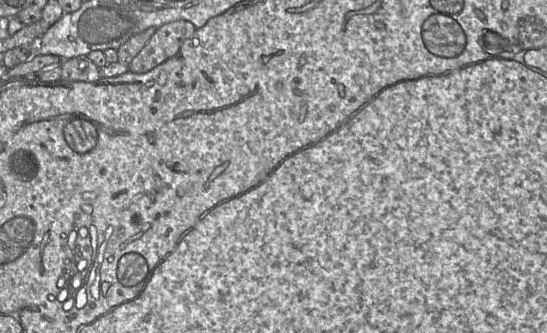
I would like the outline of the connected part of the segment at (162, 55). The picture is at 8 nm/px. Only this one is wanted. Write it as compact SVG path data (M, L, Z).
M177 20L157 28L129 64L129 71L145 73L160 65L177 54L182 43L191 37L196 29L194 24L187 20Z

